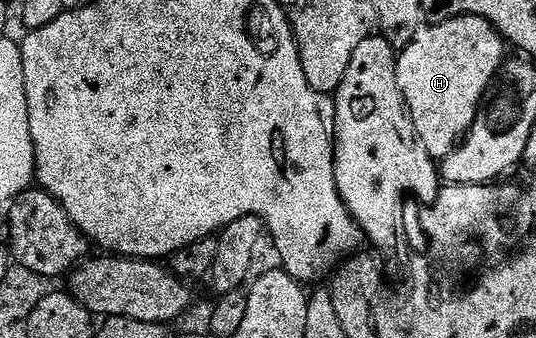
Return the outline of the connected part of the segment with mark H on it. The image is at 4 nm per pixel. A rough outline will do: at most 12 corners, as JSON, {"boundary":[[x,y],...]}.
{"boundary":[[483,17],[418,30],[396,75],[414,133],[448,156],[507,60]]}

